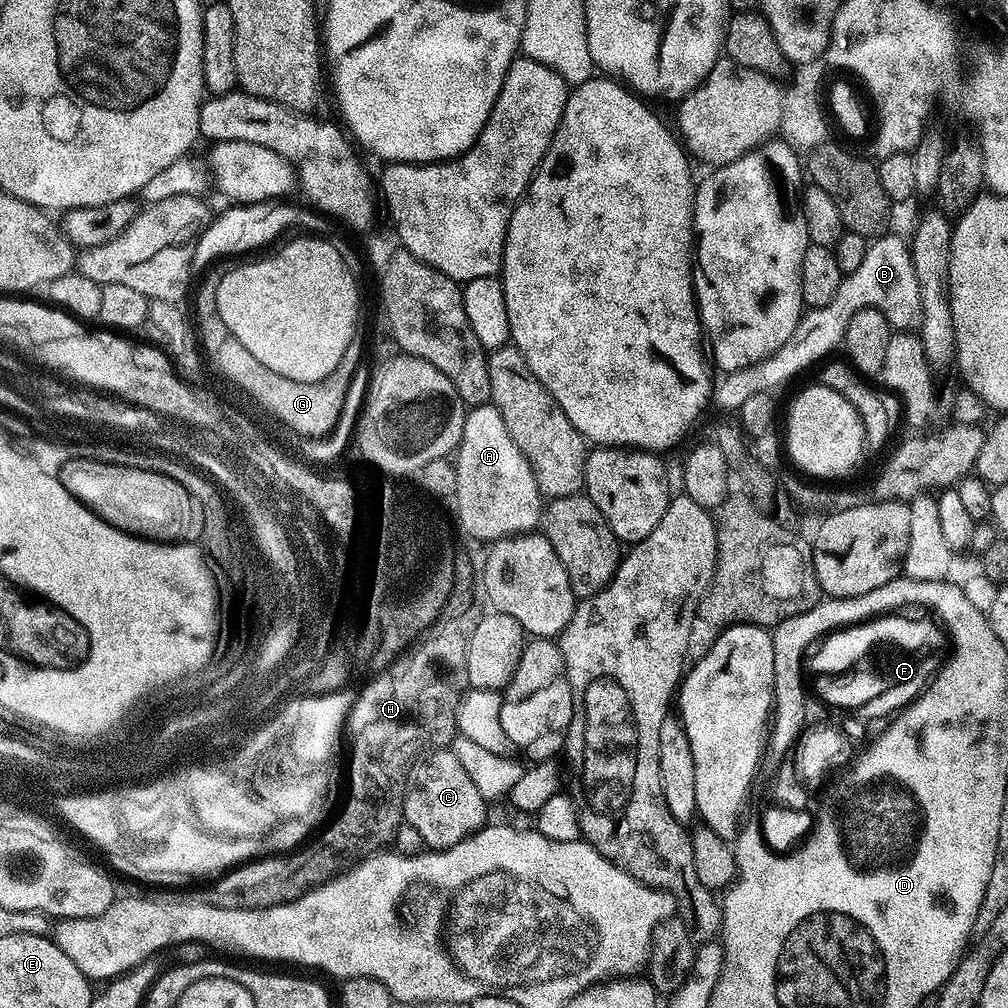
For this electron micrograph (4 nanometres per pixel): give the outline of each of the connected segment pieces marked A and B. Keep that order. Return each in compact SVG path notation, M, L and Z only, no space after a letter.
M477 404L469 407L464 414L460 447L454 453L454 463L458 474L458 486L454 497L454 516L464 516L466 530L476 532L480 542L507 540L517 534L528 534L542 520L542 493L530 462L518 450L518 442L510 438L502 414L491 404Z
M880 234L869 243L866 258L858 270L847 273L838 286L838 294L830 298L824 307L805 311L794 333L774 353L762 362L752 363L742 370L725 373L713 385L712 400L724 410L739 411L743 402L754 394L771 393L790 381L794 375L812 365L814 361L829 354L832 348L839 349L844 343L846 326L858 310L873 308L886 318L894 330L919 329L923 314L918 279L911 261L909 241L903 236Z

